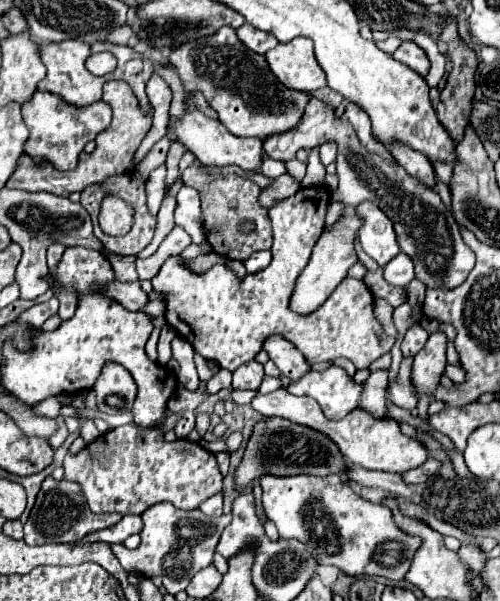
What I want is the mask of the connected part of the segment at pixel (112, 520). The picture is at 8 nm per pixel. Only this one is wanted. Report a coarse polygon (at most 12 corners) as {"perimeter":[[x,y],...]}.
{"perimeter":[[42,482],[24,542],[74,542],[116,524],[92,514],[80,486]]}

